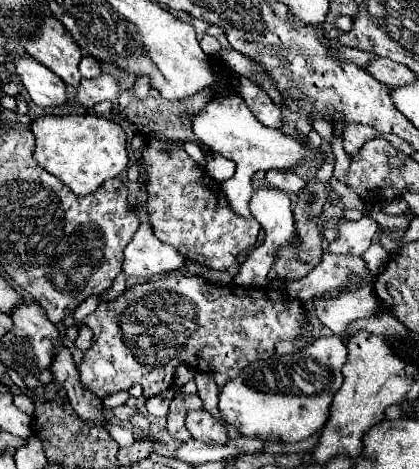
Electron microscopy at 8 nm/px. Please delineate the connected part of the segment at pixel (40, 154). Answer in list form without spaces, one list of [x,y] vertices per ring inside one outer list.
[[[38,115],[32,121],[32,133],[36,137],[34,159],[48,173],[62,179],[76,195],[88,195],[96,191],[106,179],[118,177],[128,165],[126,133],[108,117],[98,115]]]

